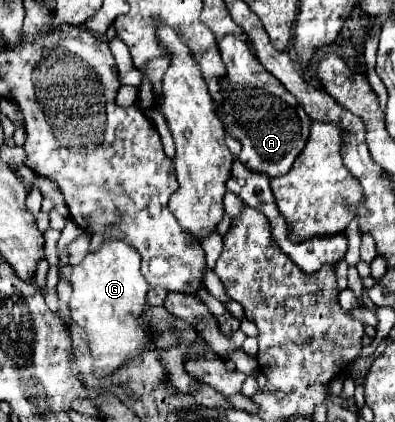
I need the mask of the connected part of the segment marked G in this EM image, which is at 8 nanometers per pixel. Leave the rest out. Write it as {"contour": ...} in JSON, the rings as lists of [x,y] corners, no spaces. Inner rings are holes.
{"contour":[[[103,240],[97,250],[91,250],[81,264],[73,266],[71,286],[73,294],[69,300],[71,318],[75,324],[83,326],[89,334],[91,354],[95,358],[93,372],[97,376],[107,376],[119,368],[127,358],[135,356],[143,348],[155,348],[149,338],[149,330],[137,322],[145,306],[145,294],[149,284],[139,272],[141,256],[133,246],[121,240]]]}

